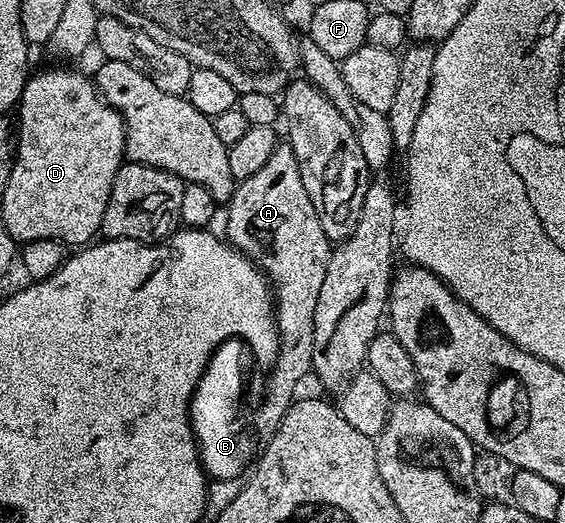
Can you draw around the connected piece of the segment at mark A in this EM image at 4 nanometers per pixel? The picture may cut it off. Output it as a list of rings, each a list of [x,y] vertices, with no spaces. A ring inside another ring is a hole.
[[[289,143],[278,144],[256,175],[237,182],[225,206],[224,217],[225,213],[225,240],[262,270],[272,286],[274,316],[278,319],[278,357],[269,366],[270,378],[254,413],[254,425],[252,421],[257,440],[265,443],[276,435],[280,419],[284,419],[288,407],[294,404],[298,384],[311,376],[316,299],[320,299],[320,287],[328,272],[332,243],[324,235],[324,227],[320,227],[320,215],[316,215],[308,191],[304,191],[304,179]]]

